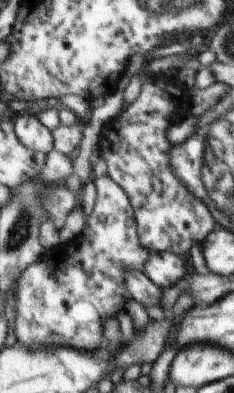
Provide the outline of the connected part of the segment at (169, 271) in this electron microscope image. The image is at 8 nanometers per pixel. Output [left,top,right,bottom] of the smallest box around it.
[144,251,188,289]

